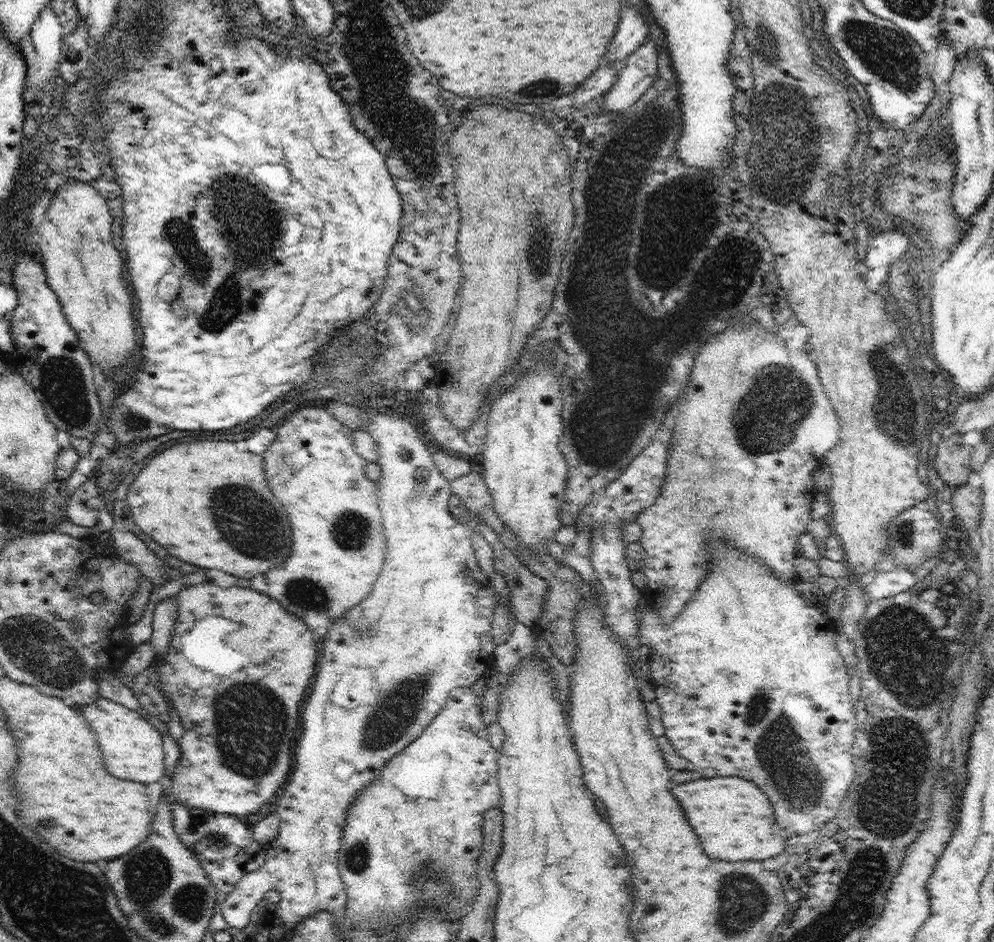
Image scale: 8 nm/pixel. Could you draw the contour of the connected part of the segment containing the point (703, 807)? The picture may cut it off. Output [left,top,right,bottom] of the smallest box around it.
[672,777,788,860]

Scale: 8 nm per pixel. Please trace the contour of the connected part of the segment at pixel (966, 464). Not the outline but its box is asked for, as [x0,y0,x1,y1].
[931,433,973,487]

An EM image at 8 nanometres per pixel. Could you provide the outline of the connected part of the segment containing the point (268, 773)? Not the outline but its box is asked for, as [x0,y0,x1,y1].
[155,582,319,816]

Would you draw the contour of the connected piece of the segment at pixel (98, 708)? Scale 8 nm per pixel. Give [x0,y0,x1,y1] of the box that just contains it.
[82,696,164,784]

